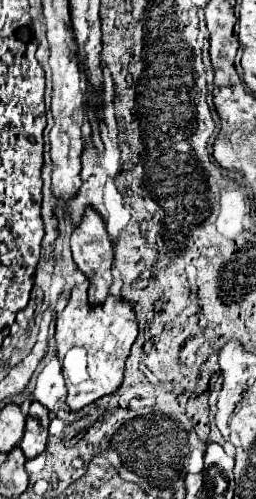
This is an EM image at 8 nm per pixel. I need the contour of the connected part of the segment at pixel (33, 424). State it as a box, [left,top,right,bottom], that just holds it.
[19,401,49,459]

